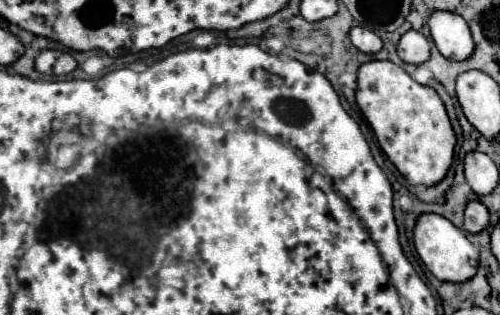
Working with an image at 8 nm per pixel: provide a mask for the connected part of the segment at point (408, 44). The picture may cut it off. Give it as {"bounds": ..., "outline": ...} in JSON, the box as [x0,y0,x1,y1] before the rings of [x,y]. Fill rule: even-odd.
{"bounds":[396,30,430,64],"outline":[[[408,30],[400,38],[396,50],[398,50],[398,56],[404,62],[408,62],[408,64],[422,64],[422,62],[426,62],[430,58],[430,44],[428,44],[428,40],[416,30]]]}

